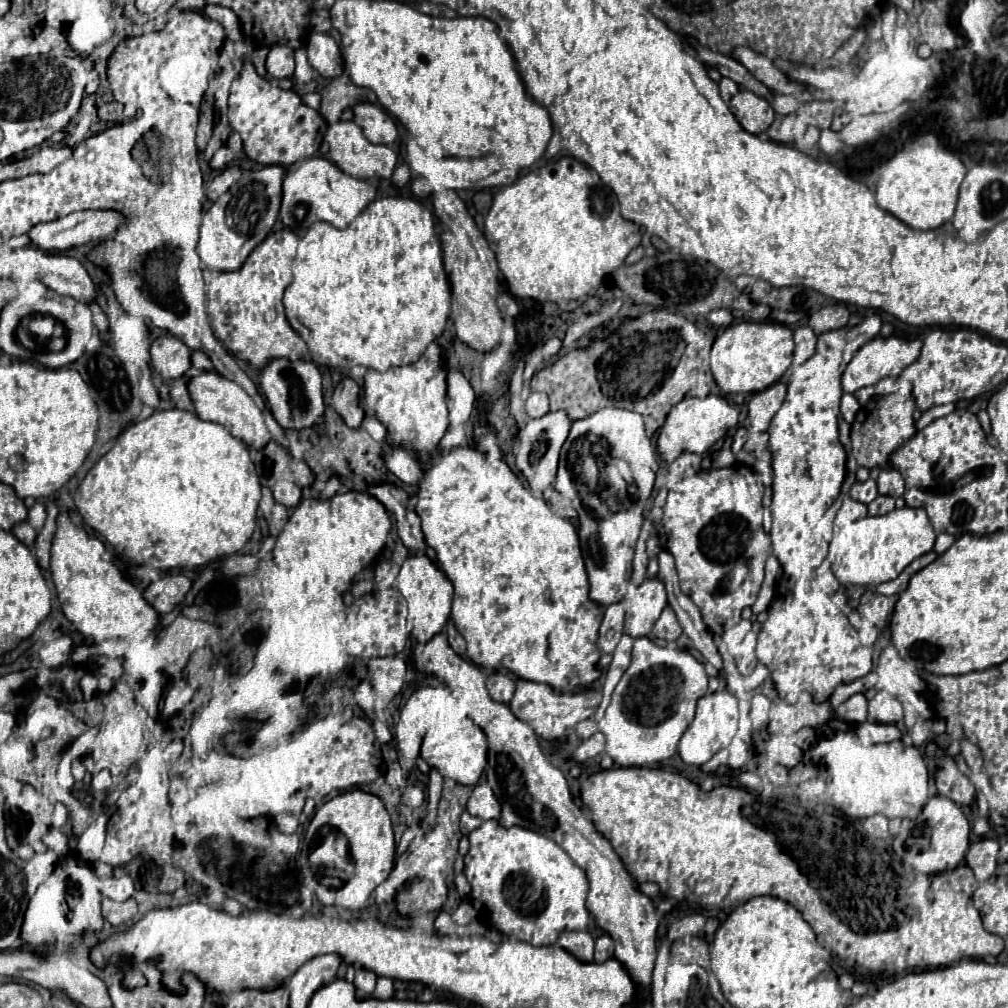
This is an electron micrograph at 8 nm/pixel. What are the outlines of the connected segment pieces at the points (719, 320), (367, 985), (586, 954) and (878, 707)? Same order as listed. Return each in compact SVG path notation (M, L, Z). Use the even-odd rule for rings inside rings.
M727 308L711 310L711 314L707 314L707 320L709 320L713 326L729 326L729 324L733 322L733 314L731 314L731 310L727 310Z
M361 968L357 970L355 980L353 980L353 986L355 986L355 994L357 994L359 1000L371 996L371 992L373 992L373 988L375 988L375 980L377 980L377 978L375 978L371 972L361 970Z
M565 932L565 934L561 934L557 946L567 950L581 962L591 962L595 938L589 932Z
M877 692L869 700L869 720L875 720L879 724L897 724L903 720L903 706L893 696Z

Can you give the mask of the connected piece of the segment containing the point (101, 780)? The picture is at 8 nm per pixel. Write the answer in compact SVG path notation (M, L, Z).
M103 770L91 778L91 788L93 790L109 790L111 782L113 782L113 776L107 770Z

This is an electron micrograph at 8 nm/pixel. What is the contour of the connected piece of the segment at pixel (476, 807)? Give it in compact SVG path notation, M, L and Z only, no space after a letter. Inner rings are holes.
M485 782L473 788L473 792L467 800L467 812L471 816L477 816L481 820L495 820L499 816L499 810L501 810L501 806Z

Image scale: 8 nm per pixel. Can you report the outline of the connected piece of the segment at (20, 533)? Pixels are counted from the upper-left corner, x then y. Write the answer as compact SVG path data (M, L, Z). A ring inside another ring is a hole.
M21 522L21 524L17 524L17 526L11 530L11 534L15 534L25 546L33 546L35 536L37 536L37 530L35 530L31 524Z

